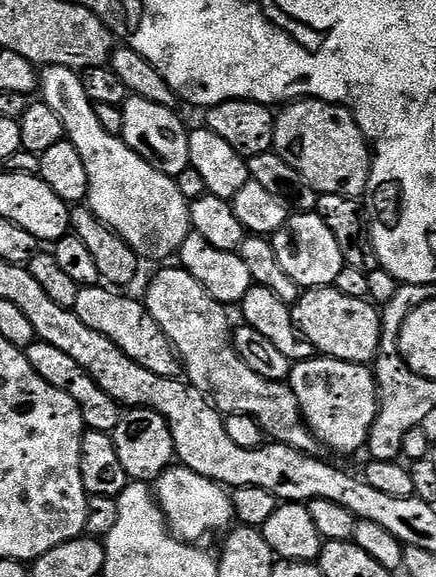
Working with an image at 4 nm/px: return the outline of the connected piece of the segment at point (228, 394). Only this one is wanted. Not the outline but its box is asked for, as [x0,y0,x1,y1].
[143,265,321,456]

